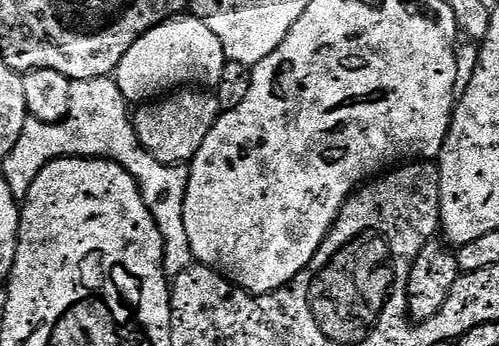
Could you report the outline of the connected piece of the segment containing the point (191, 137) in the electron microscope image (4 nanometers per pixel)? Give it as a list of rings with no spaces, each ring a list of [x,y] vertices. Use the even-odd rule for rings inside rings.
[[[184,89],[173,94],[176,95],[173,99],[161,98],[159,101],[148,101],[135,108],[136,142],[159,163],[187,164],[198,153],[202,141],[206,141],[210,129],[221,114],[220,101],[215,94],[207,95],[204,91],[188,90],[192,89]],[[160,101],[161,103],[156,103]]]

